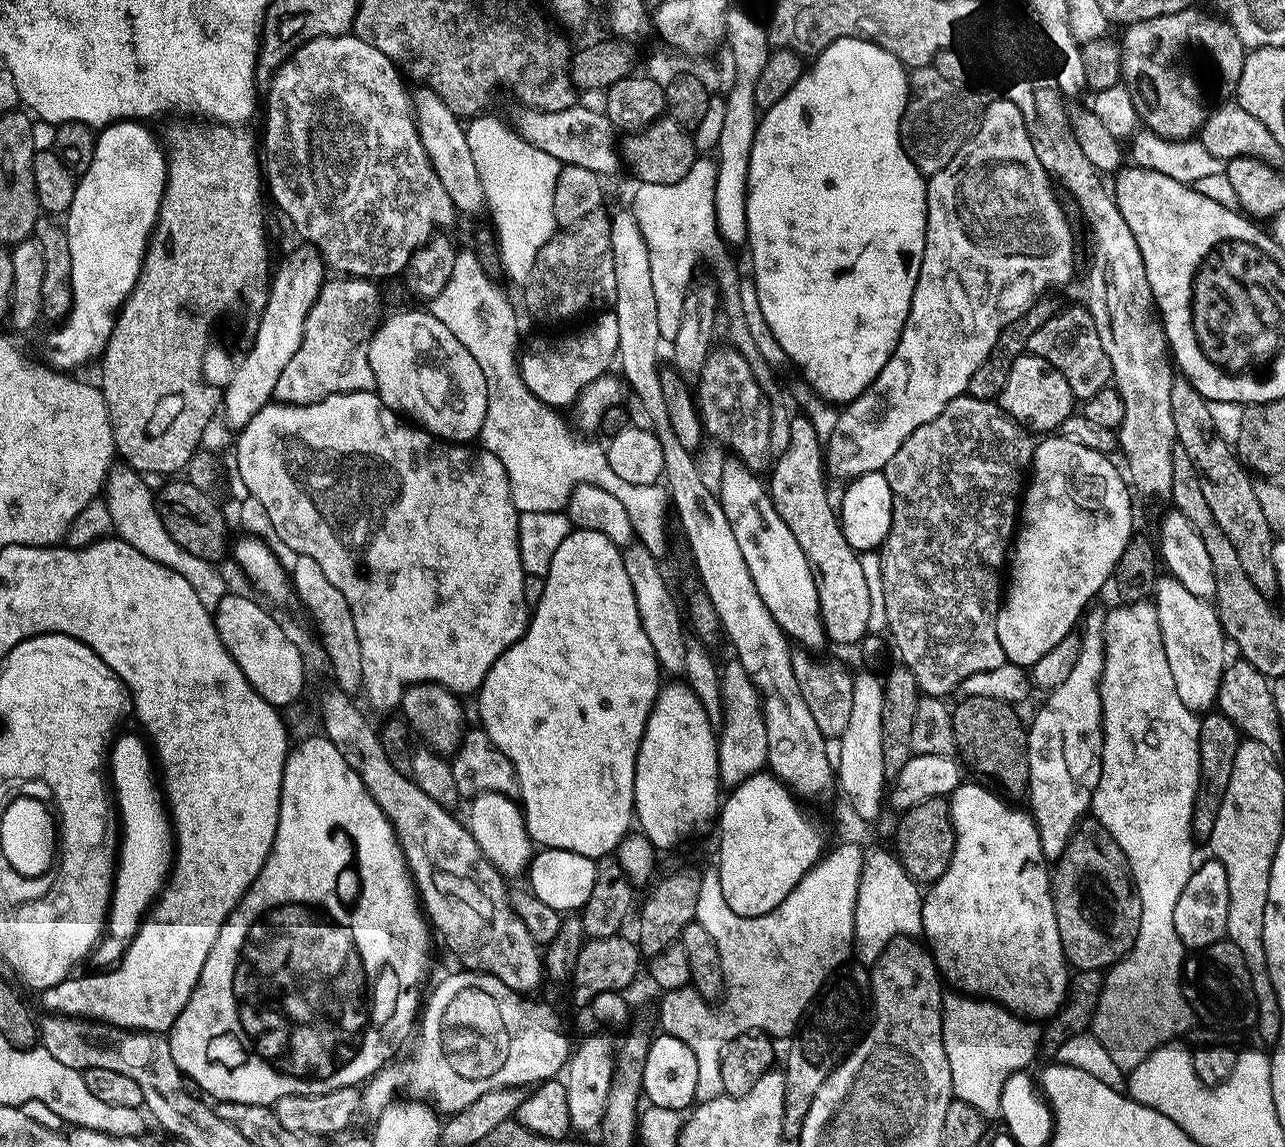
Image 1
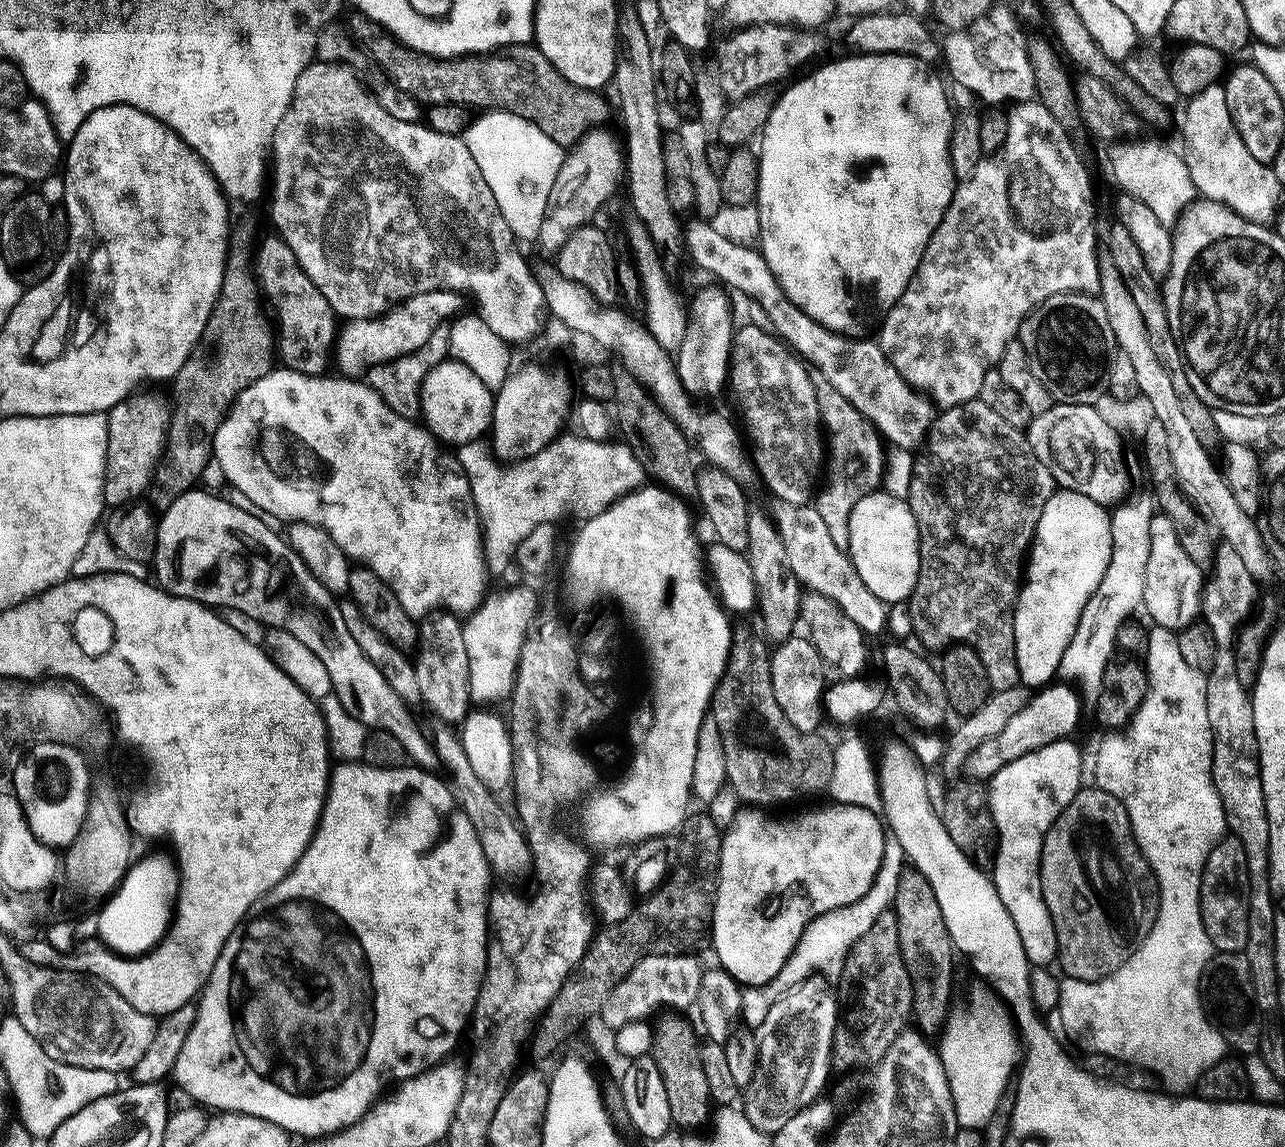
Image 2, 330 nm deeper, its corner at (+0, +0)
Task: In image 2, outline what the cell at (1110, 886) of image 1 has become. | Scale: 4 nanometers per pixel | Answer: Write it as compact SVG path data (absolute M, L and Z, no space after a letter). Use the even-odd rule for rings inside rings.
M1084 786L1070 802L1058 814L1056 821L1050 826L1050 830L1044 835L1042 842L1042 854L1040 855L1040 889L1042 898L1046 902L1046 910L1050 910L1050 922L1054 922L1054 934L1056 935L1056 960L1063 975L1069 980L1085 980L1089 984L1095 984L1097 980L1112 976L1122 962L1134 949L1136 949L1144 935L1152 928L1152 923L1156 921L1156 911L1160 908L1160 888L1156 884L1156 876L1148 864L1148 859L1142 854L1138 846L1135 834L1132 833L1130 818L1124 808L1124 803L1114 794L1095 786Z

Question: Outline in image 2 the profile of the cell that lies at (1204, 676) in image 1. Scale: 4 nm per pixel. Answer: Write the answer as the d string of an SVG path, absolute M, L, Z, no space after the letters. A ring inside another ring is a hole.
M1159 514L1153 515L1148 534L1150 548L1144 570L1143 611L1148 611L1149 618L1153 620L1151 623L1157 628L1179 630L1185 628L1187 624L1197 623L1201 615L1201 565L1194 563L1190 554L1182 550L1182 542L1178 542L1178 534L1174 534L1170 518Z

